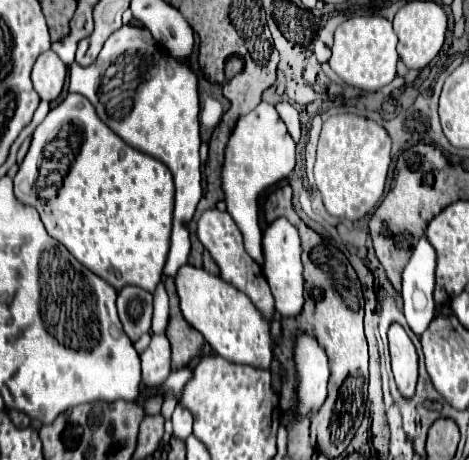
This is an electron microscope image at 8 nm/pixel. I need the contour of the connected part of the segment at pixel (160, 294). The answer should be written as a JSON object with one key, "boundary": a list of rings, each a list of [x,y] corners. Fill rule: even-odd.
{"boundary":[[[164,283],[154,291],[154,317],[152,317],[152,333],[164,333],[168,325],[168,295],[164,289]]]}

